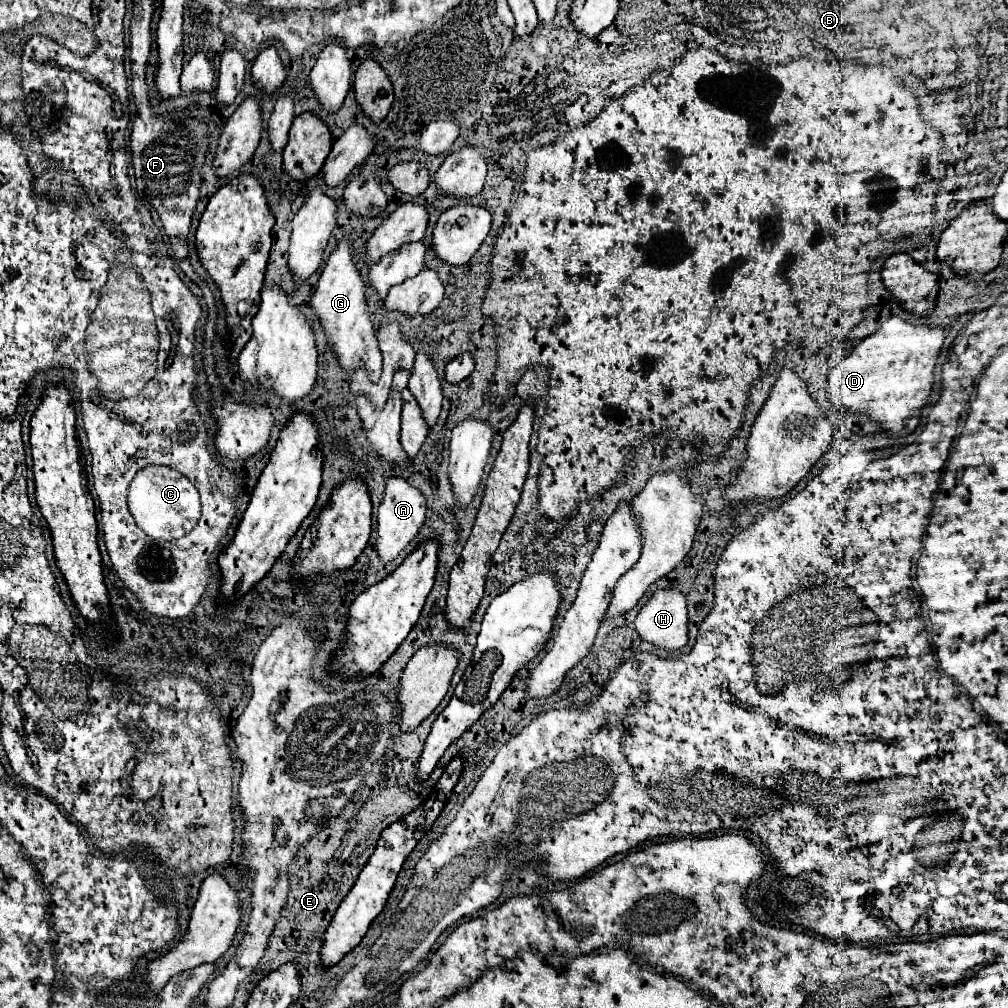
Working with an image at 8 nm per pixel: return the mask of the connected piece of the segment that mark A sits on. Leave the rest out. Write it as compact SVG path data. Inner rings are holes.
M390 478L376 518L378 518L378 538L376 538L378 556L382 562L392 562L420 532L426 520L426 500L420 494L420 490L410 486L404 478Z

